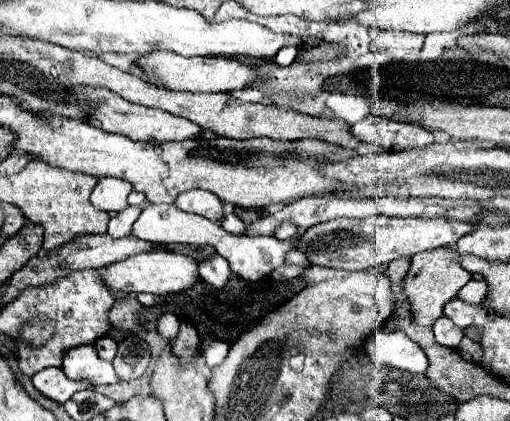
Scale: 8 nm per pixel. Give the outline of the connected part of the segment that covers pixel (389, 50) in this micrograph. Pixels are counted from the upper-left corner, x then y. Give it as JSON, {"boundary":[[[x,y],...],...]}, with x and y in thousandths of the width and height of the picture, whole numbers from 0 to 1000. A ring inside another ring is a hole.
{"boundary":[[[743,74],[739,93],[727,102],[731,126],[747,126],[771,145],[818,131],[829,112],[829,83],[806,83],[786,74]]]}

